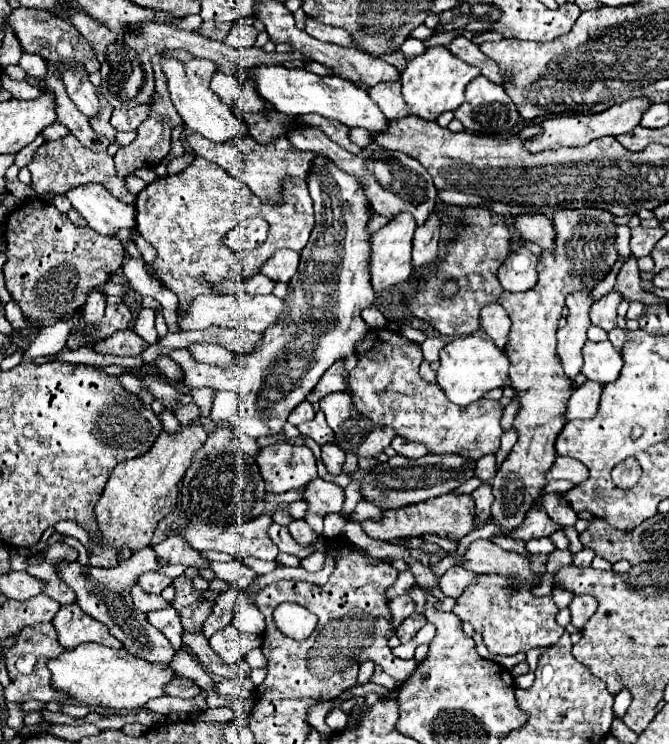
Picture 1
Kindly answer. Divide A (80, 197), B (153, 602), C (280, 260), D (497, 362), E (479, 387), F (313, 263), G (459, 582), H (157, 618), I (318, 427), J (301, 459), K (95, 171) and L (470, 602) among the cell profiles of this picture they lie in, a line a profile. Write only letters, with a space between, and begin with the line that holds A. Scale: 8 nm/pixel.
A
B
C
D E
F
G
H
I
J
K
L

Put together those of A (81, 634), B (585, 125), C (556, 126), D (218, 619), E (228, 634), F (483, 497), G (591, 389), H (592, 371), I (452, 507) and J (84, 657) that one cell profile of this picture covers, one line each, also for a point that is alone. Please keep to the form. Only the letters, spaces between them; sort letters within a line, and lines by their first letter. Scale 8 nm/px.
A
B C
D
E
F
G
H
I
J

